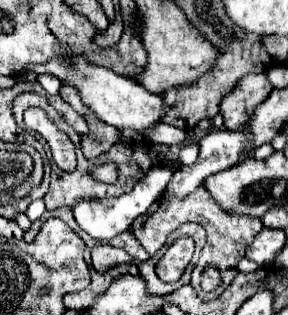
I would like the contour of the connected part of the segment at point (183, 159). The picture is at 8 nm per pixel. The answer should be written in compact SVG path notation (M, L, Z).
M192 142L190 146L184 146L180 150L180 156L176 160L176 166L190 166L190 164L194 164L196 158L198 158L198 152L200 152L200 148L198 148L196 142Z

